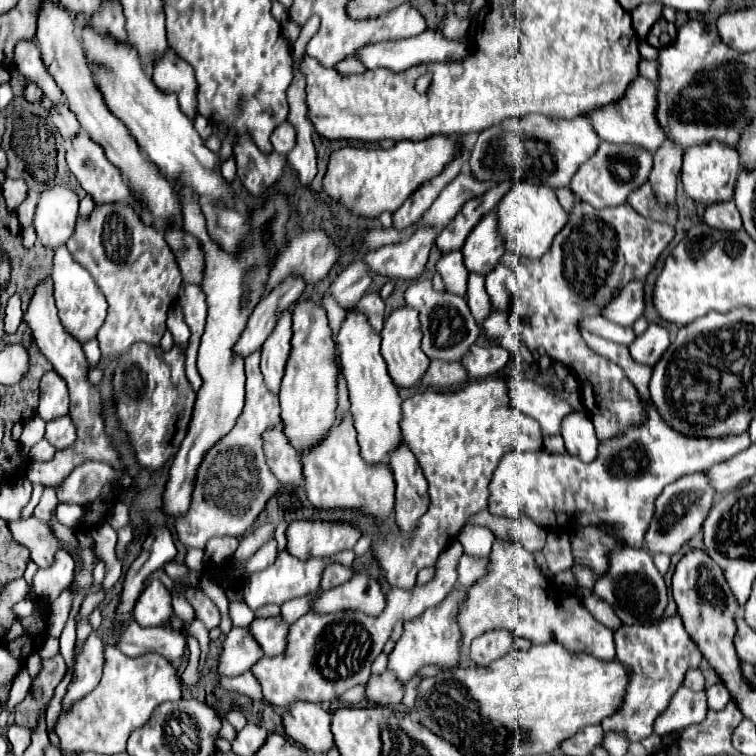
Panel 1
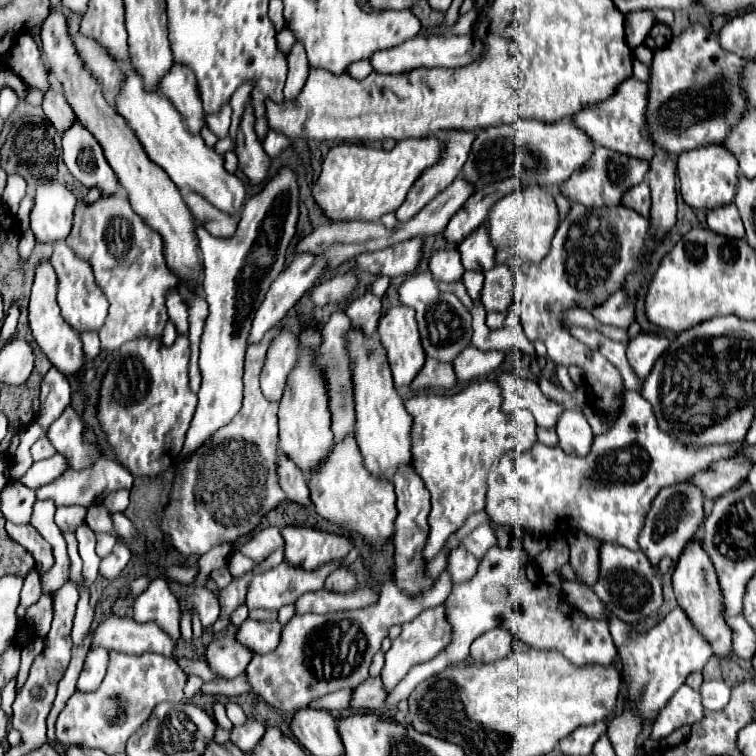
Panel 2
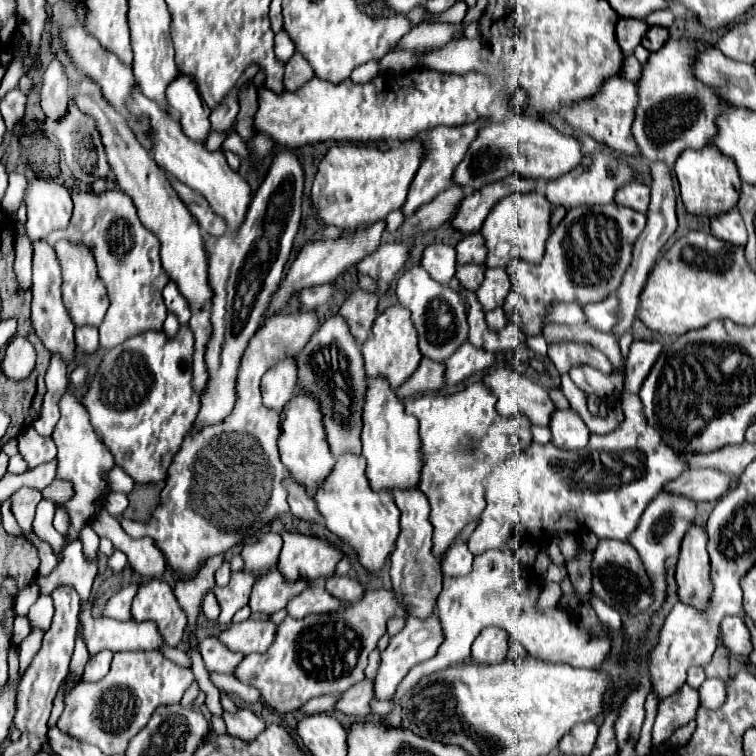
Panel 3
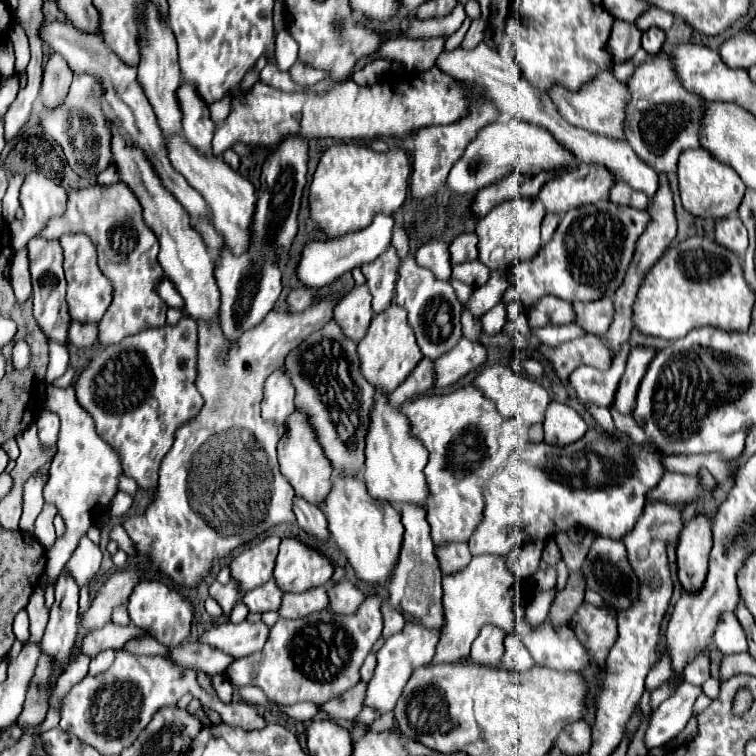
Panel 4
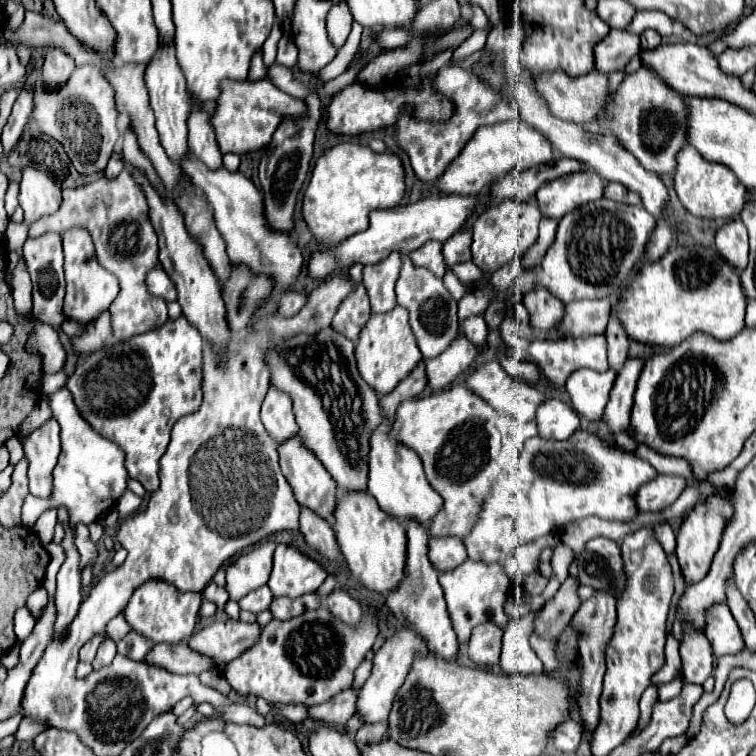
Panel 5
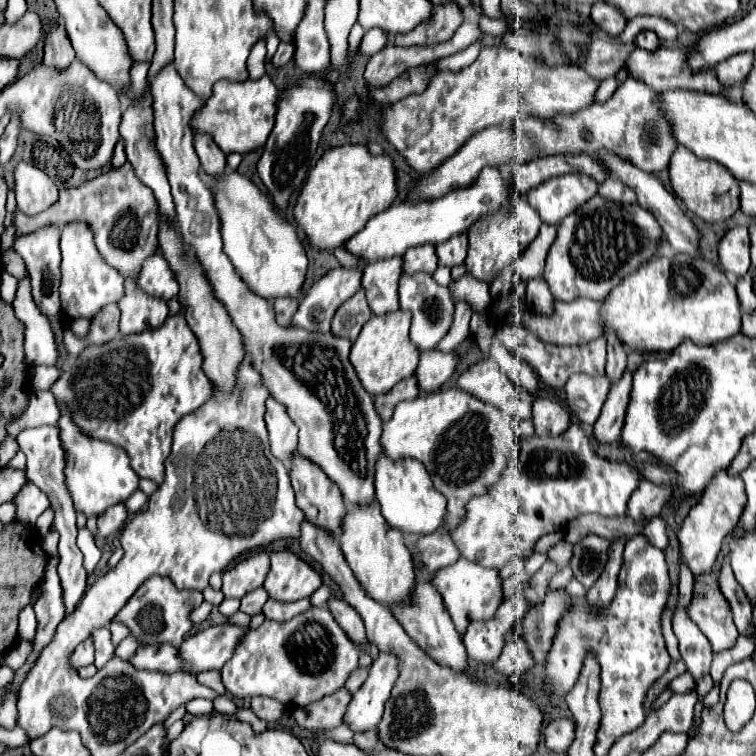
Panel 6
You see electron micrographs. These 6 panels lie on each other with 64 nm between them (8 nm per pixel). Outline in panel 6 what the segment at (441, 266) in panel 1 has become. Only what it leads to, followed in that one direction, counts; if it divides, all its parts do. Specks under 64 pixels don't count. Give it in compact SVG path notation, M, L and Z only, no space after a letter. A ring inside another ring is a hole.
M424 244L424 246L412 248L402 256L402 260L404 260L402 270L410 272L410 274L412 272L434 274L438 270L438 258L436 258L436 246L434 244Z

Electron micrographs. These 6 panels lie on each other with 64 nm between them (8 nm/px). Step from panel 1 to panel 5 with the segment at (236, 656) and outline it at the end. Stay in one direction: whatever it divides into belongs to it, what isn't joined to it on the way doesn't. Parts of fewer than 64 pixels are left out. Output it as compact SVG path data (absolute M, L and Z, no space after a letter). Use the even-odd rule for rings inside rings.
M186 642L176 644L176 646L164 646L164 644L156 644L154 650L146 656L146 662L156 666L162 666L170 672L176 674L200 674L204 670L214 670L220 668L212 658L190 650L186 646Z

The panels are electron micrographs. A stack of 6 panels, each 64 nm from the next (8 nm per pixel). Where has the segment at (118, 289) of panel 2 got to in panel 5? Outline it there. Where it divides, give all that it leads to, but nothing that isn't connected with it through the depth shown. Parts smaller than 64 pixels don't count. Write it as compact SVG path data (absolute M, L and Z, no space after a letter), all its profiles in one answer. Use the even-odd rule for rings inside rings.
M124 170L114 180L100 178L92 184L64 190L60 210L48 218L40 218L40 222L32 226L30 236L38 238L46 232L64 234L66 230L76 226L90 232L100 266L112 272L120 282L120 292L108 310L114 338L124 340L142 334L144 330L162 326L168 320L166 302L152 296L146 286L148 272L158 266L158 238L152 230L152 224L148 222L146 198L128 170Z

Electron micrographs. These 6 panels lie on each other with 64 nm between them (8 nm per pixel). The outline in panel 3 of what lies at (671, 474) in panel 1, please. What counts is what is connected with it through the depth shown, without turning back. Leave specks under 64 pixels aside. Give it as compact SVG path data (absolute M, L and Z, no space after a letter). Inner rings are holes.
M624 392L621 395L620 406L623 410L625 419L622 424L614 431L605 435L592 435L596 437L596 445L608 445L613 447L619 442L619 450L640 450L642 456L646 456L644 460L644 474L640 474L640 478L636 482L630 484L622 484L616 490L580 490L576 486L572 486L572 470L574 470L575 462L578 458L569 459L558 452L558 447L552 443L540 445L533 444L528 446L524 452L516 452L509 455L504 462L500 462L492 474L486 480L486 508L482 512L480 524L478 528L472 532L470 536L470 552L474 556L482 554L484 550L492 550L492 548L506 548L508 540L512 536L516 536L516 532L526 532L530 536L542 536L546 532L560 534L560 532L574 532L580 526L586 526L590 532L594 532L600 540L602 538L612 538L612 540L622 540L628 542L630 534L636 530L642 512L646 510L646 506L652 502L652 498L674 478L678 478L684 470L688 470L688 458L684 458L686 454L674 450L672 446L668 446L668 442L660 436L660 432L648 424L644 412L642 412L642 402L638 398L638 394L632 392Z

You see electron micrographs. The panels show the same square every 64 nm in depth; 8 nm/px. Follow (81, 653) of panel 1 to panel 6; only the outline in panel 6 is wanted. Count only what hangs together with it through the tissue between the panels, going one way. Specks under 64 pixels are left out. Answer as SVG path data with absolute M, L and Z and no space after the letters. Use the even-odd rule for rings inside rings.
M100 628L100 630L96 630L96 634L92 634L92 638L94 638L94 648L96 648L94 666L102 668L114 656L114 644L110 640L110 630Z

